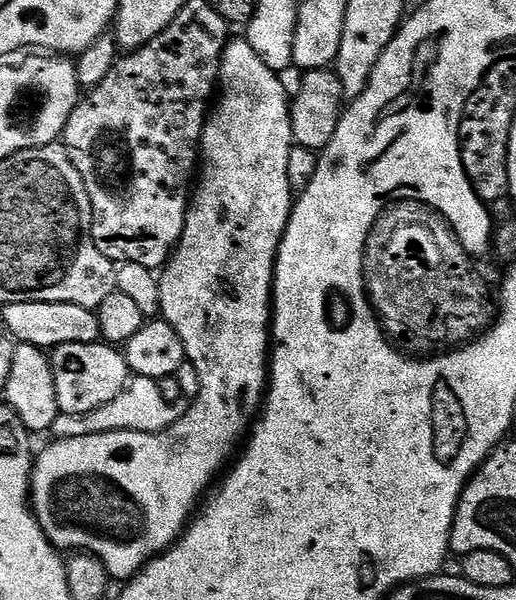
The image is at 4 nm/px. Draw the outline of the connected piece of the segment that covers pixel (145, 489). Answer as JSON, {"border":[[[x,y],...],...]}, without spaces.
{"border":[[[238,36],[235,42],[233,39],[226,43],[226,50],[222,53],[222,63],[218,69],[218,86],[220,89],[216,94],[216,105],[207,117],[206,126],[202,130],[200,177],[197,179],[196,189],[188,203],[184,232],[158,278],[161,317],[168,324],[172,324],[172,328],[176,328],[180,340],[184,340],[187,359],[195,365],[196,372],[199,373],[199,394],[189,403],[190,407],[187,410],[185,408],[181,411],[181,417],[166,430],[155,434],[126,430],[106,431],[103,434],[76,436],[72,439],[59,438],[51,441],[51,446],[39,458],[37,455],[33,459],[30,471],[30,505],[34,511],[34,519],[40,524],[46,539],[59,552],[81,552],[98,558],[110,573],[111,579],[114,580],[133,578],[156,555],[163,554],[169,546],[174,545],[182,537],[188,523],[199,509],[200,499],[215,485],[216,479],[223,473],[224,467],[235,457],[244,435],[251,429],[255,419],[259,417],[268,389],[268,367],[272,353],[274,261],[278,259],[278,249],[282,243],[292,209],[292,191],[288,182],[288,156],[291,147],[295,145],[290,123],[291,99],[286,97],[284,84],[280,84],[277,73],[272,68],[268,68],[268,64],[264,64],[264,60],[260,60],[260,56],[256,56],[252,44],[242,36]]]}

